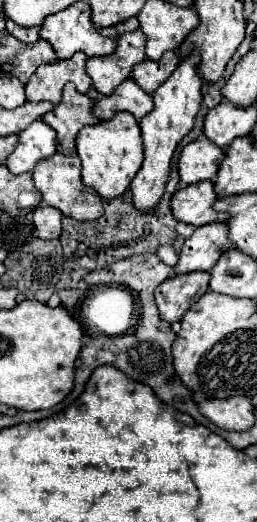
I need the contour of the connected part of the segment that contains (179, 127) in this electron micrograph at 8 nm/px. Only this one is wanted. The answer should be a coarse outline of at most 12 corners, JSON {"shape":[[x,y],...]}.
{"shape":[[195,56],[153,92],[139,120],[145,160],[131,182],[137,210],[163,196],[171,156],[203,98]]}

